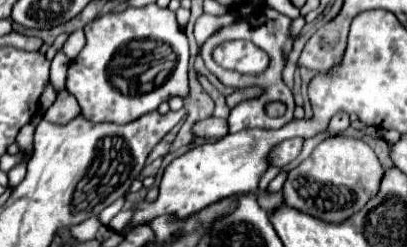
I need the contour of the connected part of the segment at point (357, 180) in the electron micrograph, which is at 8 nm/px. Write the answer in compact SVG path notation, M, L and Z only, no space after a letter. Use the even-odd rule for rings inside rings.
M338 135L322 141L306 161L292 169L282 191L286 205L324 223L344 223L378 195L382 177L384 167L370 145L366 145L362 139Z

